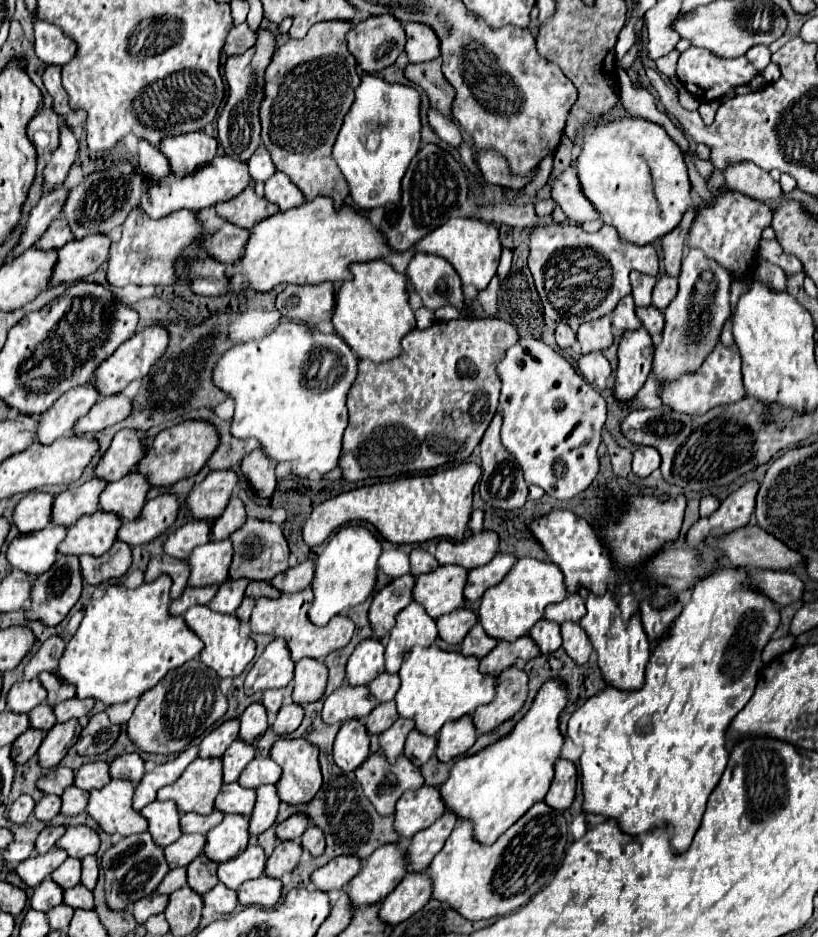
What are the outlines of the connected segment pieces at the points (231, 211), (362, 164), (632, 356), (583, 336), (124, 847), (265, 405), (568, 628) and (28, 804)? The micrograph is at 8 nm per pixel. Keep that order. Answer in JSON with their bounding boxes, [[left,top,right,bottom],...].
[[215,188,279,228],[333,74,421,210],[615,328,653,402],[577,316,613,354],[101,832,169,910],[213,320,359,476],[561,624,593,664],[9,794,35,824]]

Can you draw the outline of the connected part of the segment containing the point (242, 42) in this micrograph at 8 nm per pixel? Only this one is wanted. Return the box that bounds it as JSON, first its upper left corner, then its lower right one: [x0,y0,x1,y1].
[223,22,255,56]

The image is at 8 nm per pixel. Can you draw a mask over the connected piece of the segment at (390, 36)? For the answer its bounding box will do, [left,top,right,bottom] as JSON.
[349,16,407,72]

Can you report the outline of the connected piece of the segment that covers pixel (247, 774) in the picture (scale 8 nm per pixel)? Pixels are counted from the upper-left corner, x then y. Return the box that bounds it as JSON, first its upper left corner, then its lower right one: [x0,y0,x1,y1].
[239,758,281,788]

